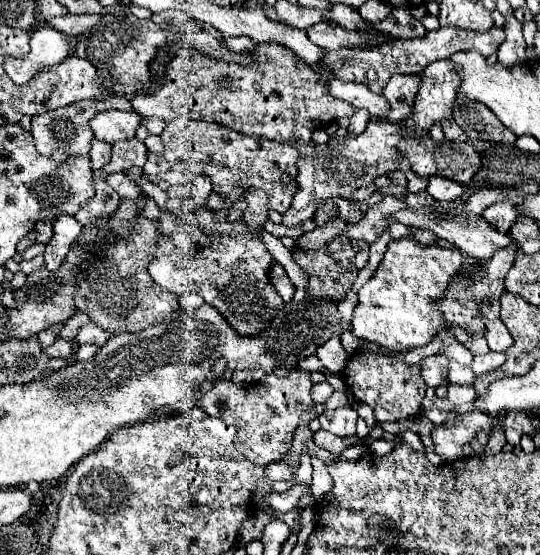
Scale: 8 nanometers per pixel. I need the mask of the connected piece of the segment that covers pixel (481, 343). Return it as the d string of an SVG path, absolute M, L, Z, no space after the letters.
M455 328L455 336L471 350L473 356L479 356L479 354L487 354L489 352L489 346L487 346L487 340L485 336L477 334L477 336L469 336L465 330L461 328Z

